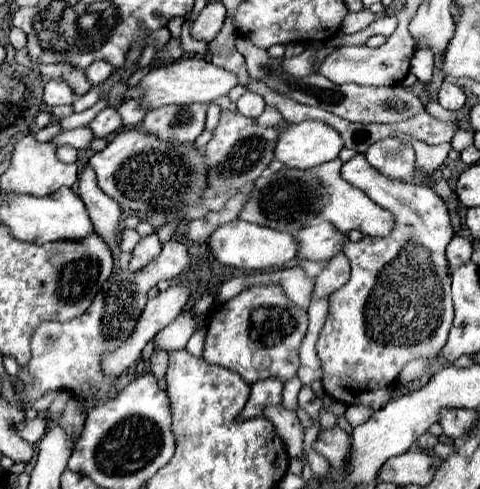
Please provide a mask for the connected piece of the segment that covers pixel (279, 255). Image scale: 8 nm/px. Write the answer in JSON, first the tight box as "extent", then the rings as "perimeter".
{"extent":[208,220,298,270],"perimeter":[[[232,220],[224,226],[220,226],[208,240],[208,248],[216,262],[232,268],[244,268],[244,270],[276,270],[288,266],[296,254],[298,244],[290,232],[280,232],[272,228],[264,228],[258,224],[250,224],[244,220]]]}

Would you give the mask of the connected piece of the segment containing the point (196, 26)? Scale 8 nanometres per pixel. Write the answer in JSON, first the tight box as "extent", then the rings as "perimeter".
{"extent":[190,2,226,42],"perimeter":[[[210,2],[200,16],[194,20],[190,34],[196,40],[204,40],[204,42],[212,42],[214,36],[220,32],[222,24],[226,18],[226,8],[222,2]]]}

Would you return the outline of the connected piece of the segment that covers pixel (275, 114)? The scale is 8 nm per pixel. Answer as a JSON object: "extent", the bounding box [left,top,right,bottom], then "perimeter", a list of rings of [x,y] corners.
{"extent":[256,106,282,126],"perimeter":[[[266,106],[266,110],[256,118],[256,122],[260,126],[278,126],[282,122],[282,114],[276,110],[276,108],[270,108]]]}

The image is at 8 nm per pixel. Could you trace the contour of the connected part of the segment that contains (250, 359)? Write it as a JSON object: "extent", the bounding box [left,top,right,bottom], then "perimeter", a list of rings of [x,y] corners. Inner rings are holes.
{"extent":[204,286,308,384],"perimeter":[[[256,286],[228,300],[208,322],[204,360],[214,366],[238,372],[248,384],[262,378],[290,380],[300,360],[298,348],[308,328],[308,316],[292,304],[280,286]]]}

